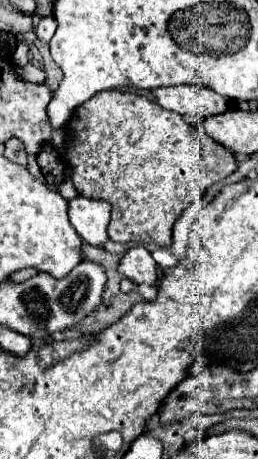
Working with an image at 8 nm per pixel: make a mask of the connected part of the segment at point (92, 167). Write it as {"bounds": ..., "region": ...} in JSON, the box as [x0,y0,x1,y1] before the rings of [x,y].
{"bounds":[64,90,236,246],"region":[[[102,90],[74,110],[70,138],[66,142],[64,158],[72,168],[72,182],[86,198],[106,200],[112,204],[110,240],[128,244],[156,244],[170,246],[172,226],[188,204],[202,200],[206,190],[230,176],[236,170],[232,150],[214,142],[204,134],[202,126],[190,124],[184,116],[160,108],[154,100],[120,90]]]}

